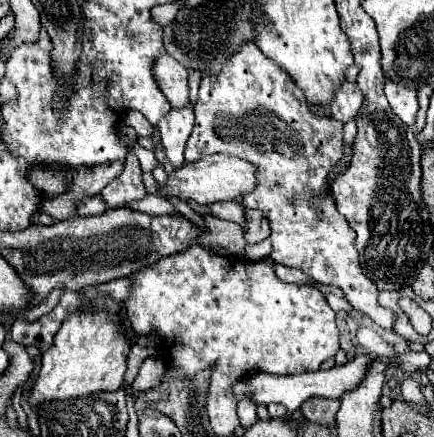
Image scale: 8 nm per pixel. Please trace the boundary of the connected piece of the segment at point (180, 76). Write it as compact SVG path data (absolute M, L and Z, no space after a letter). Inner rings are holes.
M163 54L153 68L153 76L167 96L173 108L183 108L189 104L189 86L187 86L187 70L169 54Z

